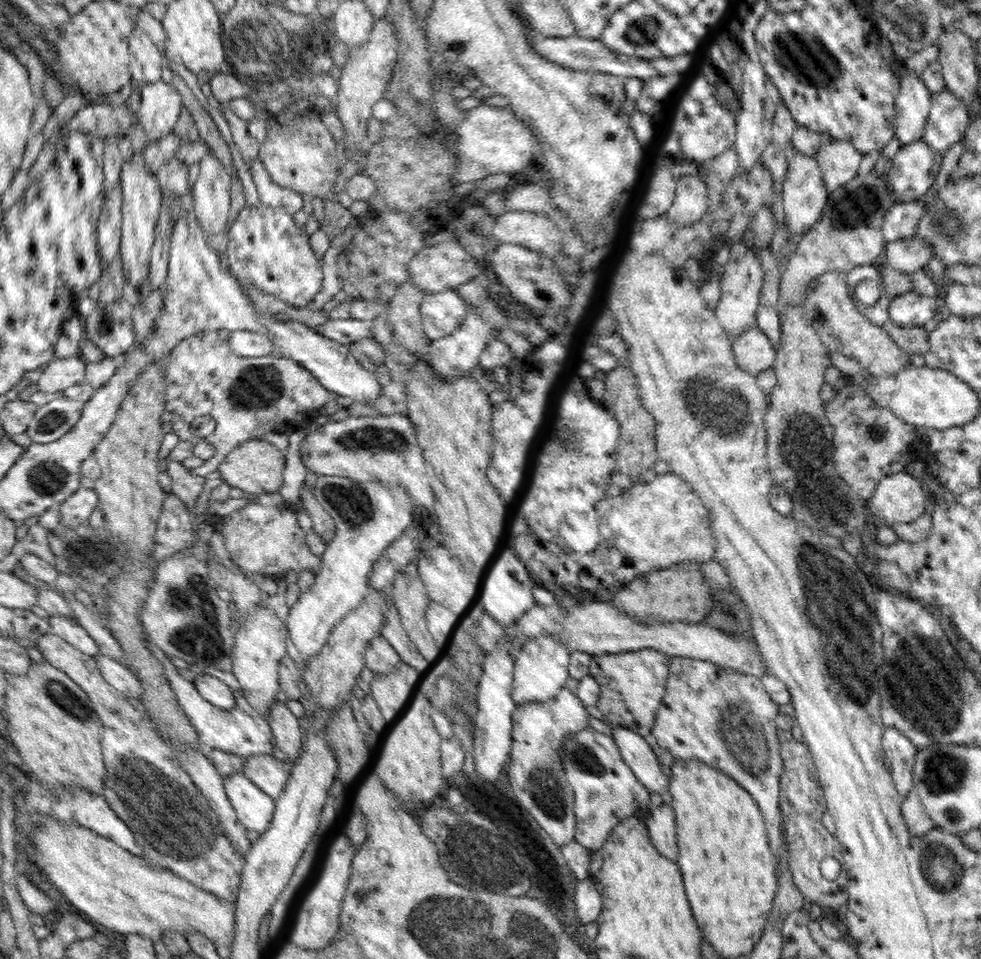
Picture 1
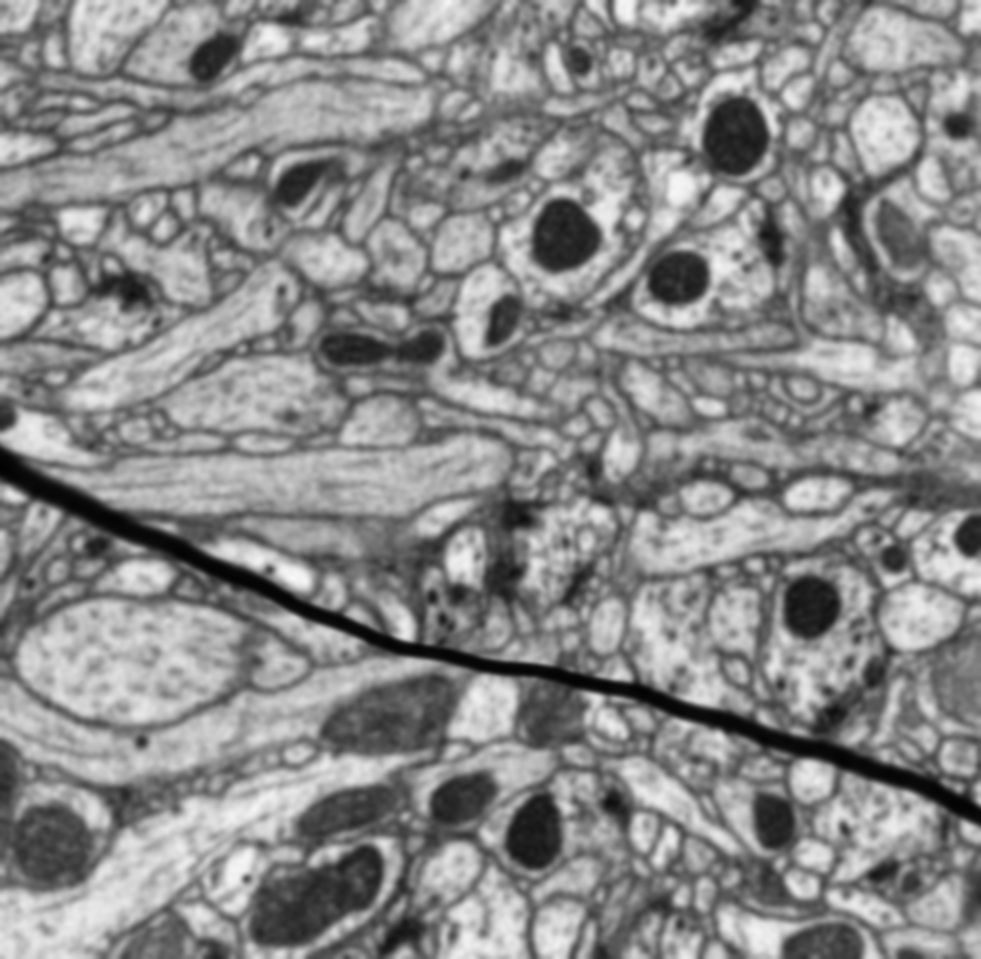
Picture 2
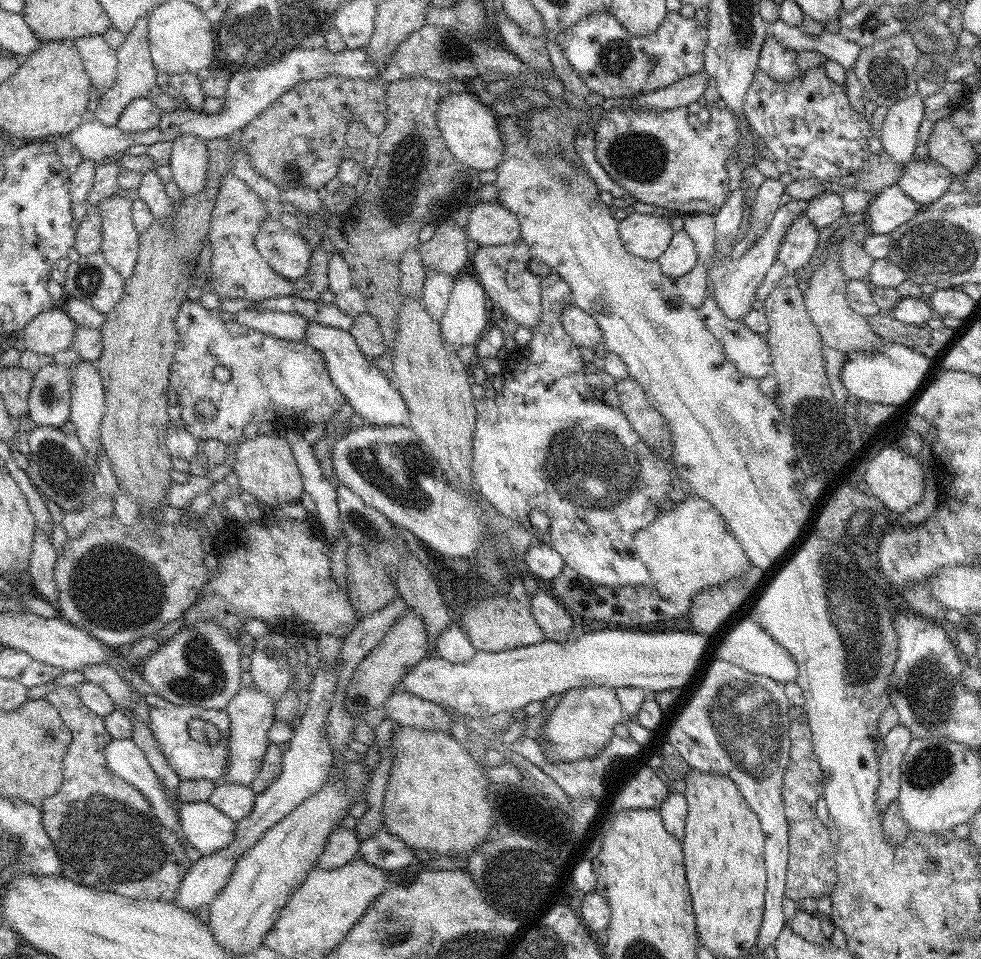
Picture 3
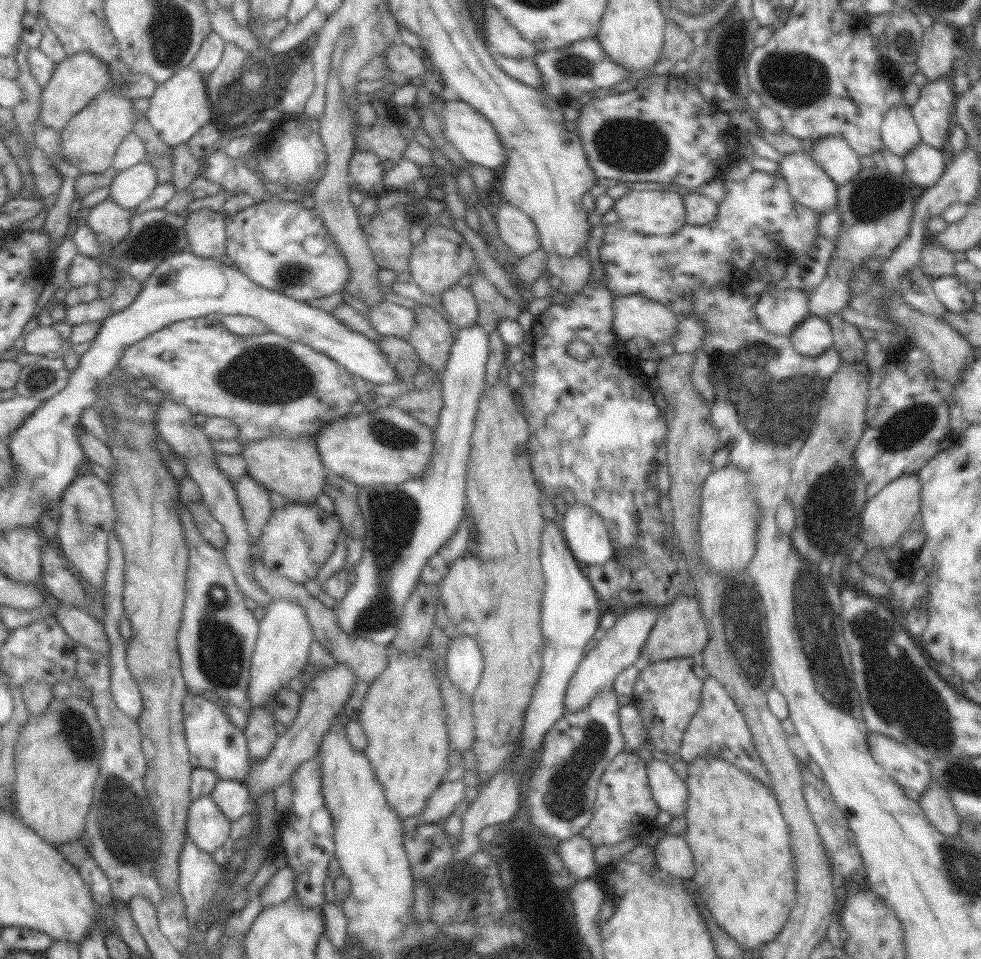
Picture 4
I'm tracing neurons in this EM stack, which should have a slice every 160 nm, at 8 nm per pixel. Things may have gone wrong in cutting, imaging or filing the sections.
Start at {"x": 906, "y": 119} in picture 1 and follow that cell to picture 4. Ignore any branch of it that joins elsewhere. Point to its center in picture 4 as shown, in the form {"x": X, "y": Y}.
{"x": 900, "y": 133}

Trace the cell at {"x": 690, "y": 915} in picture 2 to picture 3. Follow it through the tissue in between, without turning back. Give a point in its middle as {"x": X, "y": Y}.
{"x": 949, "y": 303}

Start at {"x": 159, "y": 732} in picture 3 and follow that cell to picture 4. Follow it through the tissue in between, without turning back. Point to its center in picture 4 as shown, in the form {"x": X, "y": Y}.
{"x": 211, "y": 740}

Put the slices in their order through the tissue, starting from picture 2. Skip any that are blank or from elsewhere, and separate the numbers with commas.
2, 4, 1, 3

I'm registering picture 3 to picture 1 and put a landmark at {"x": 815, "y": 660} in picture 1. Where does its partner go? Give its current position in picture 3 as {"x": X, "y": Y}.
{"x": 826, "y": 663}

